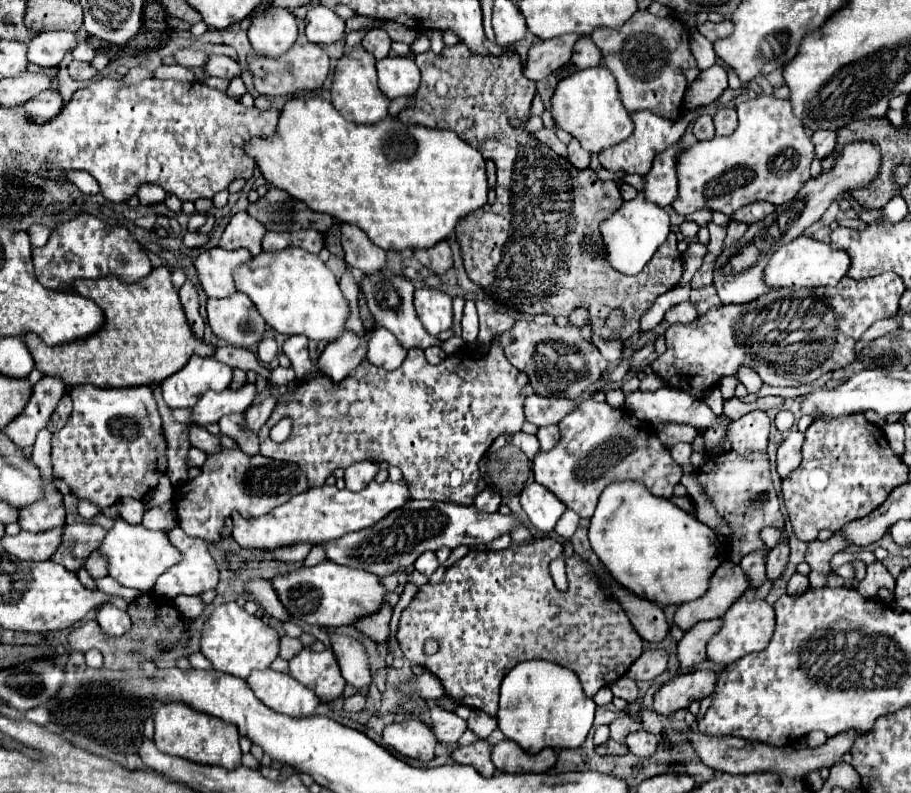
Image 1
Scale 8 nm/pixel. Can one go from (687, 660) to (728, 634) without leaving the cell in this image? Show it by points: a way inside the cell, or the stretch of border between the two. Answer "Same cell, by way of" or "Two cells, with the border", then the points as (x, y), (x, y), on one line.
Two cells, with the border (707, 660), (707, 643), (709, 642), (709, 639), (711, 639), (711, 637), (721, 628), (722, 618)

